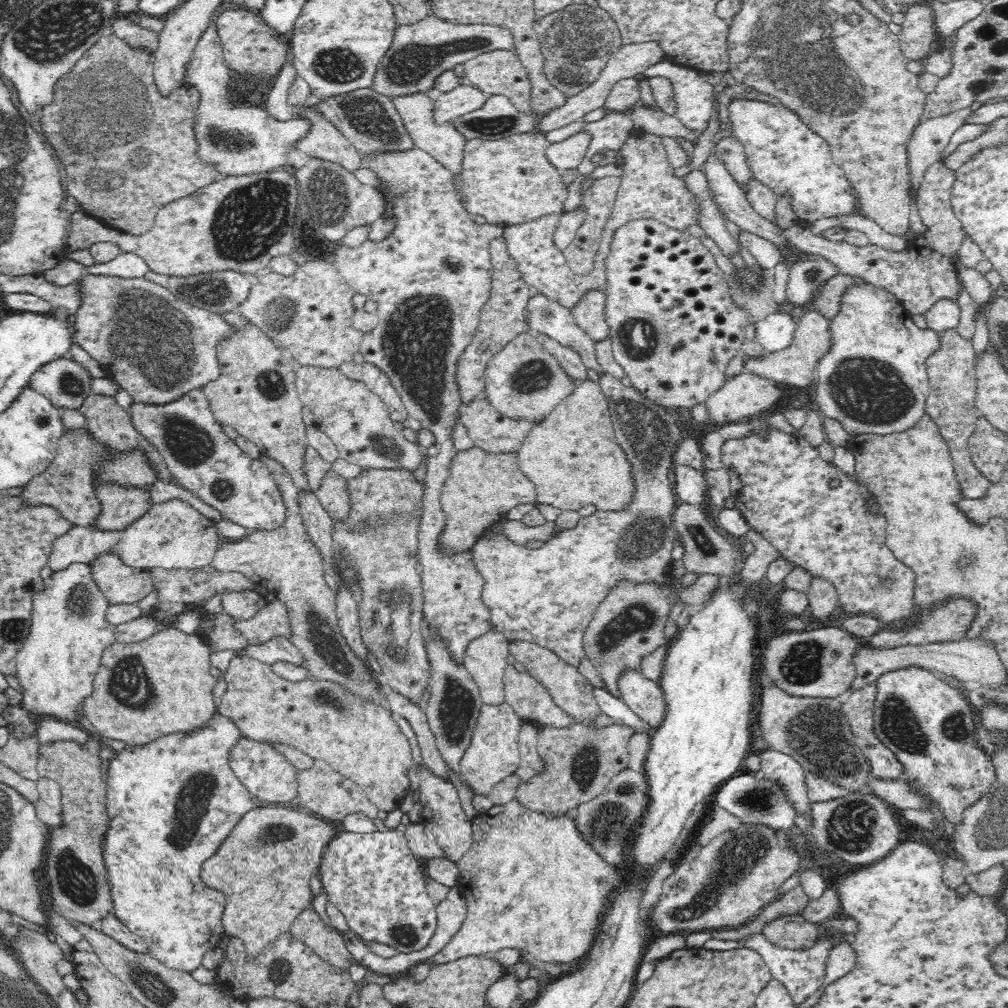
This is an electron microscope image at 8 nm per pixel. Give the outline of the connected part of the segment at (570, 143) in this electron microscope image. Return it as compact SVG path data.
M586 131L576 133L566 140L549 143L546 156L552 166L556 167L560 173L562 170L577 168L578 164L584 160L588 144L590 144L591 134Z

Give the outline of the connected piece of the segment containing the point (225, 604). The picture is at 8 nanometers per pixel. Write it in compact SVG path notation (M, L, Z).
M252 590L223 593L221 604L223 612L232 616L232 618L236 620L248 620L260 608L268 604L268 601L260 593Z

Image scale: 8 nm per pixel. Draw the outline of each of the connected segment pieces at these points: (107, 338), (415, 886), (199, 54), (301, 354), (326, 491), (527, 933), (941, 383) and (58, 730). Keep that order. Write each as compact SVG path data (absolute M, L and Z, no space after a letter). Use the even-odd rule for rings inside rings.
M88 273L79 279L79 288L81 303L73 314L73 340L107 369L110 378L128 391L134 401L158 405L174 402L183 394L202 388L219 377L216 345L220 339L233 333L233 328L219 313L184 302L146 277L131 279Z
M403 813L401 822L396 828L388 829L387 831L376 831L370 833L354 833L345 831L340 828L338 834L329 840L327 847L324 849L323 855L321 856L321 863L319 866L319 876L329 903L336 906L336 909L345 917L346 923L350 931L353 931L355 935L360 936L360 939L364 939L367 942L379 942L380 944L387 944L392 948L396 949L397 952L412 952L422 950L432 940L432 936L436 934L437 928L437 913L435 912L434 902L431 900L431 896L427 891L427 873L426 867L420 869L417 863L417 859L421 859L415 856L410 849L410 845L407 841L407 833L409 833L409 824L411 820Z
M222 4L212 18L206 32L200 36L198 44L196 44L192 58L187 64L185 85L196 88L200 93L199 105L195 110L195 119L193 120L193 131L196 142L198 143L197 155L200 160L213 164L213 167L218 171L228 176L244 176L252 175L260 172L272 172L275 169L288 168L288 154L295 150L296 142L300 138L304 138L304 134L308 132L310 123L306 117L294 116L287 121L278 121L268 113L268 110L254 104L250 97L244 96L240 90L236 90L234 80L237 75L227 65L225 61L226 55L223 53L220 37L218 36L215 23L218 22L218 16L230 4Z
M312 260L298 266L294 274L284 276L277 272L263 272L258 275L258 283L251 285L249 295L239 304L237 312L285 350L298 365L318 365L329 369L339 369L343 362L352 361L352 356L361 345L362 333L353 327L353 288L338 272L336 265L324 260Z
M334 468L324 474L322 484L315 492L315 496L333 521L336 519L341 521L349 515L348 481L347 478L339 475Z
M514 800L477 814L471 823L471 847L460 860L455 861L459 870L458 887L466 897L466 920L452 940L428 959L429 964L452 963L470 955L492 957L502 948L528 952L538 961L546 963L570 964L584 960L600 932L600 924L611 903L611 894L625 884L629 871L622 873L620 869L606 864L578 834L571 813L562 817L548 817L526 809L520 805L520 801Z
M956 329L942 330L942 332L938 332L938 335L940 335L940 348L936 352L932 352L925 362L930 385L930 392L925 402L925 412L932 417L932 421L939 428L940 435L948 443L962 497L980 499L986 496L993 483L976 469L969 450L969 440L976 430L980 415L975 407L977 380L973 342L960 336Z
M40 717L35 720L35 732L39 743L55 743L56 741L72 741L83 745L87 741L88 732L79 724L62 722L54 717Z

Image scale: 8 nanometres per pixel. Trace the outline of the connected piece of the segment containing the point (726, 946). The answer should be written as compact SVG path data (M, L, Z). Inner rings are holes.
M760 933L750 934L750 936L746 936L742 940L736 940L736 942L734 940L717 940L716 938L711 938L704 943L703 948L713 951L726 951L740 948L755 950L762 956L765 965L770 968L773 979L784 984L784 987L788 989L788 994L792 997L795 1004L800 1004L808 996L812 996L815 990L823 988L828 955L831 949L834 948L833 942L830 942L831 939L828 934L822 933L818 941L811 944L810 948L792 950L771 944Z

